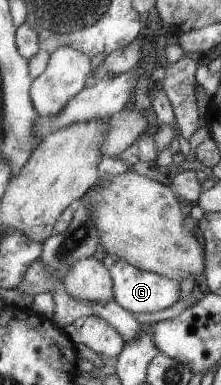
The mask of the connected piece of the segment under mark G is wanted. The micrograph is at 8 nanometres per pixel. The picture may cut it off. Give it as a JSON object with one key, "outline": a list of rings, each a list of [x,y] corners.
{"outline":[[[106,253],[101,263],[105,269],[108,269],[112,279],[112,299],[128,312],[155,313],[155,311],[161,311],[171,306],[179,299],[180,283],[176,279],[137,269],[135,266],[125,263],[125,260],[113,255],[113,253]]]}

